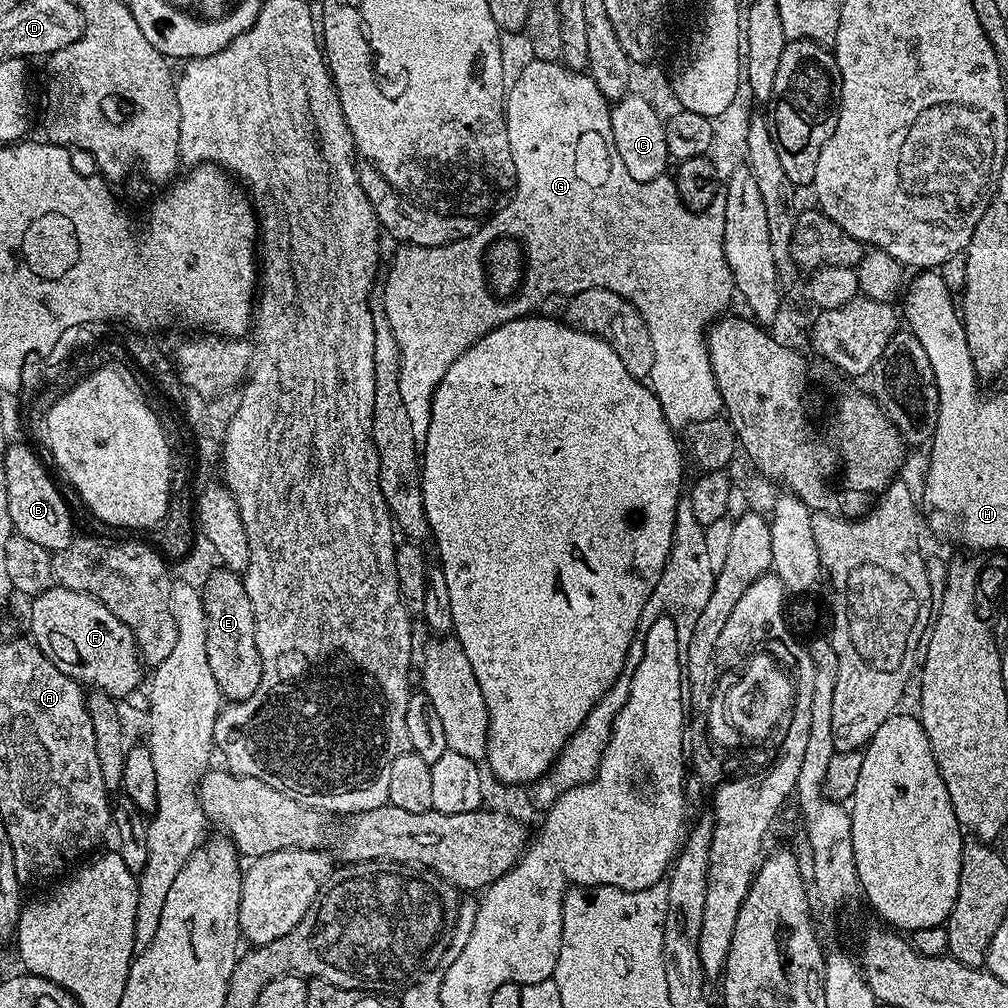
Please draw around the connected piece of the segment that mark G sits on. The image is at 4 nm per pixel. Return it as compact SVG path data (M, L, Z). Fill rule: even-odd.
M532 58L529 61L529 64L513 80L511 77L504 97L506 138L510 138L510 154L514 158L514 170L516 171L514 191L507 197L507 199L509 198L508 205L505 208L497 207L479 225L476 233L468 238L462 238L461 241L440 245L437 248L427 248L426 246L412 245L410 243L397 247L397 252L392 256L392 269L389 270L388 277L384 280L384 305L382 305L382 311L384 317L388 320L390 330L394 334L394 342L398 342L398 350L400 351L398 391L402 393L402 402L406 402L406 414L410 417L410 431L414 433L414 446L418 450L422 450L426 446L426 430L430 430L430 410L432 409L432 399L436 393L438 382L442 382L442 377L446 375L446 370L450 370L450 366L454 366L454 362L458 362L458 358L462 358L462 354L466 354L466 350L470 350L470 346L474 346L474 342L478 342L486 334L490 334L490 330L494 330L506 322L539 313L543 309L540 307L551 296L567 298L576 296L582 290L590 290L591 288L614 290L614 294L626 298L626 302L630 302L635 306L638 314L642 314L642 318L646 322L646 330L650 330L650 342L654 346L654 366L650 377L650 387L652 393L658 398L658 402L662 406L662 414L671 428L684 430L703 420L719 417L722 412L718 382L714 378L712 367L708 361L706 329L727 309L724 307L731 302L732 296L734 300L732 275L724 253L723 203L711 204L705 212L692 212L682 202L682 198L676 189L676 181L671 175L665 174L654 178L650 182L638 182L635 178L630 178L630 170L626 170L625 164L622 163L622 157L618 155L618 146L614 146L610 101L604 97L602 90L598 90L598 86L592 80L592 77L583 71L573 70L554 60ZM500 240L517 241L522 245L523 251L523 277L519 288L512 295L505 297L493 293L489 287L488 273L486 271L486 253L495 242Z

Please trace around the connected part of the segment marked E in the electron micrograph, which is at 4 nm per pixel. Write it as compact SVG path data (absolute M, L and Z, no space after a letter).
M216 566L208 581L202 584L202 599L206 622L206 658L210 662L210 674L214 674L214 682L218 682L220 687L221 697L228 702L250 698L262 678L262 660L254 638L254 610L243 579L226 567Z

